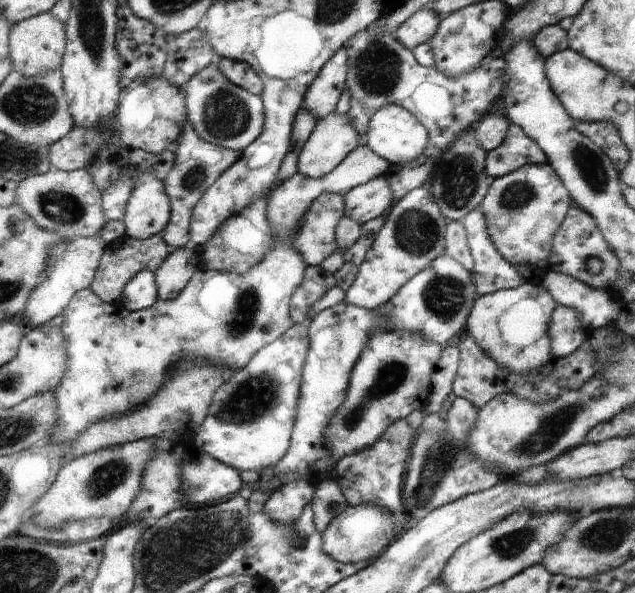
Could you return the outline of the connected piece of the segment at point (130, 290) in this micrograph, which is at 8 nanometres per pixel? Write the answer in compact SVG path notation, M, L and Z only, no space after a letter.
M143 269L125 285L119 304L122 304L128 311L140 311L158 301L159 291L156 289L155 272Z

